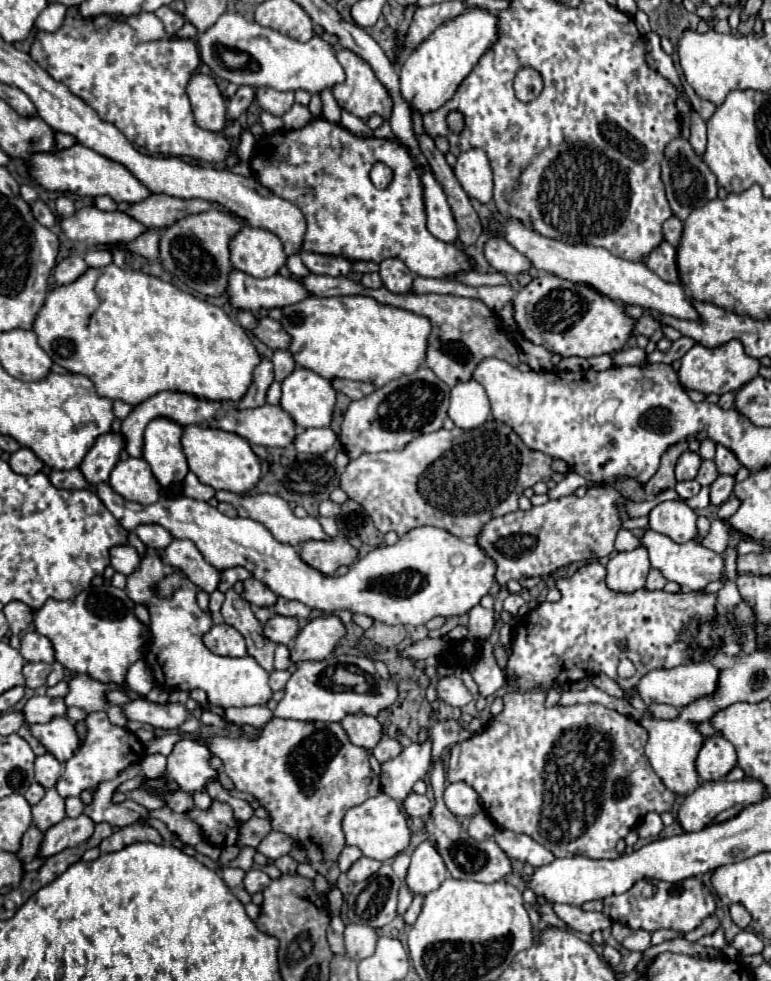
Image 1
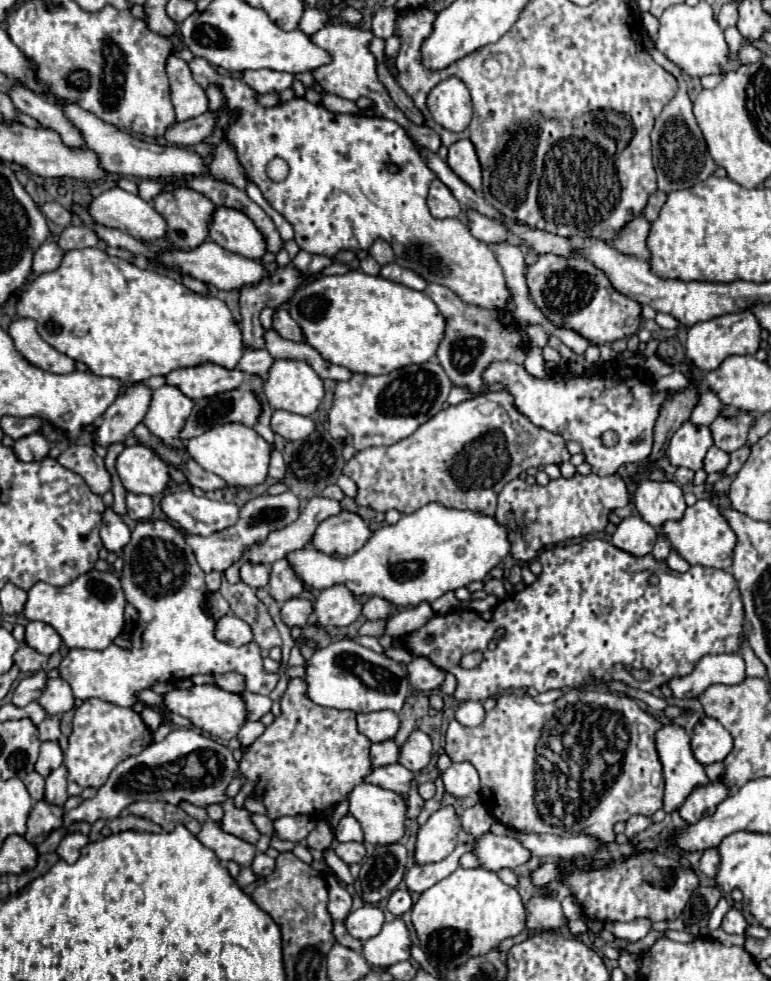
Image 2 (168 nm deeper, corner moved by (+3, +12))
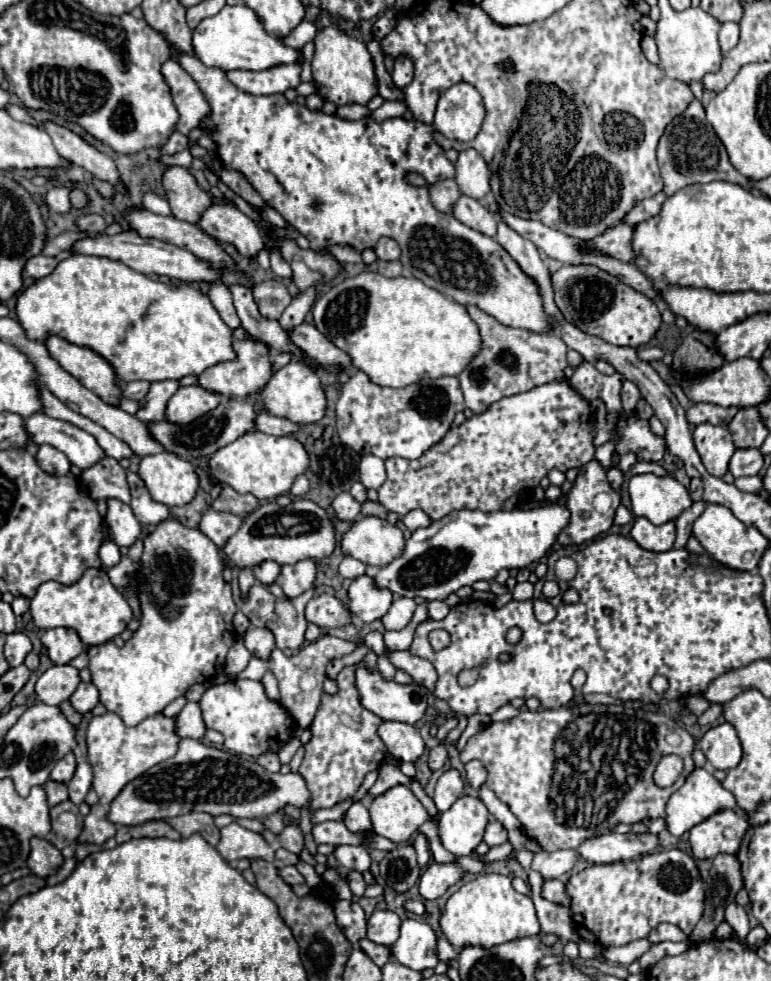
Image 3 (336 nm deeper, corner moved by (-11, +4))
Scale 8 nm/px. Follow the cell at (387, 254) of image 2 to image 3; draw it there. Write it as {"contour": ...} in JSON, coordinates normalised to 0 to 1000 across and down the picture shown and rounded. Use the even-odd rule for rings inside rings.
{"contour":[[[495,241],[485,253],[488,261],[493,265],[516,265],[519,263],[519,251],[514,245],[503,243],[503,241]]]}

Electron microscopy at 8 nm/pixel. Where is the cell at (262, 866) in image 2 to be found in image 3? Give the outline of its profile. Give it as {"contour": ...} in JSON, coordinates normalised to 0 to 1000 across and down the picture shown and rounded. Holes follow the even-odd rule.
{"contour":[[[366,883],[366,885],[363,885],[363,893],[366,893],[374,901],[394,901],[394,893],[384,887],[384,883]]]}

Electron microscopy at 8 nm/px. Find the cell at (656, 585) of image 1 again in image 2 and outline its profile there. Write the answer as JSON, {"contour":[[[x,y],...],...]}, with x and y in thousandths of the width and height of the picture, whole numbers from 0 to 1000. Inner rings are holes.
{"contour":[[[856,546],[856,548],[853,548],[853,552],[848,555],[846,567],[848,567],[851,571],[859,571],[859,573],[861,573],[861,571],[866,569],[866,565],[869,565],[869,555],[866,555],[866,552],[864,552],[864,550]]]}

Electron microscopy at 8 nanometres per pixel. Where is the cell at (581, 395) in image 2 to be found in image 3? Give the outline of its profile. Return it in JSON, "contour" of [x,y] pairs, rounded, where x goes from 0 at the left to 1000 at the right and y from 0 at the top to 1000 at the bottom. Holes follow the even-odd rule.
{"contour":[[[804,424],[799,442],[804,442],[804,451],[799,455],[799,461],[827,461],[827,469],[838,471],[853,471],[861,465],[861,446],[853,446],[843,440],[840,428],[830,426],[809,426]]]}

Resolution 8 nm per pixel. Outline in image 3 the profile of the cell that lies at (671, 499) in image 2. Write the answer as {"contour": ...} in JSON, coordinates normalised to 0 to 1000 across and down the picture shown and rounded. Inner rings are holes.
{"contour":[[[825,483],[815,489],[820,524],[835,526],[846,534],[877,530],[885,520],[898,516],[892,499],[872,485]]]}

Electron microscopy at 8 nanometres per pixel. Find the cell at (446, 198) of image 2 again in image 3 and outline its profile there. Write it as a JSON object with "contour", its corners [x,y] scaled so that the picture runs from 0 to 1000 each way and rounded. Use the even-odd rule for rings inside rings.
{"contour":[[[568,183],[565,188],[555,188],[555,196],[563,212],[571,216],[586,216],[586,208],[597,200],[597,194],[589,183]]]}

